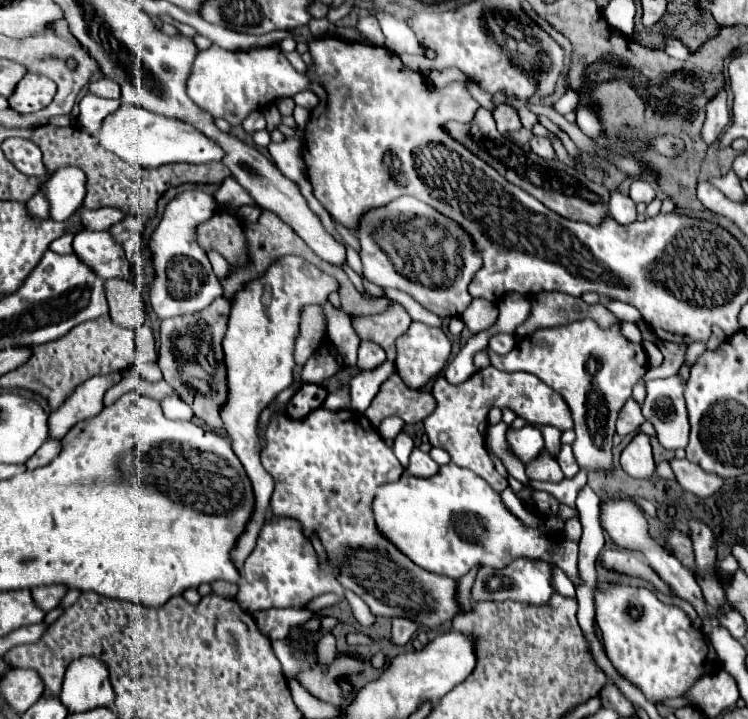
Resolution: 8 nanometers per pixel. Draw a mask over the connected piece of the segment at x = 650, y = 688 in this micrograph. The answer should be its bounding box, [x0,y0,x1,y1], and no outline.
[593,586,717,702]

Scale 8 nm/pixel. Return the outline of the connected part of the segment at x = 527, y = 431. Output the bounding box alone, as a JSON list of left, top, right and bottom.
[505,426,543,466]

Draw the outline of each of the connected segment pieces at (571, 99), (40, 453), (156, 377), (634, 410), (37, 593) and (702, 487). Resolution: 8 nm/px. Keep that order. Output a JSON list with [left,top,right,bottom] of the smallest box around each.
[[553,90,579,114],[27,440,59,470],[135,362,163,382],[617,398,645,436],[31,586,67,612],[671,460,723,498]]

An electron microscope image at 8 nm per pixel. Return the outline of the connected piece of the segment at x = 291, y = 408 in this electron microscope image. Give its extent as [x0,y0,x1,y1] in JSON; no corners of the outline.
[285,384,327,420]

